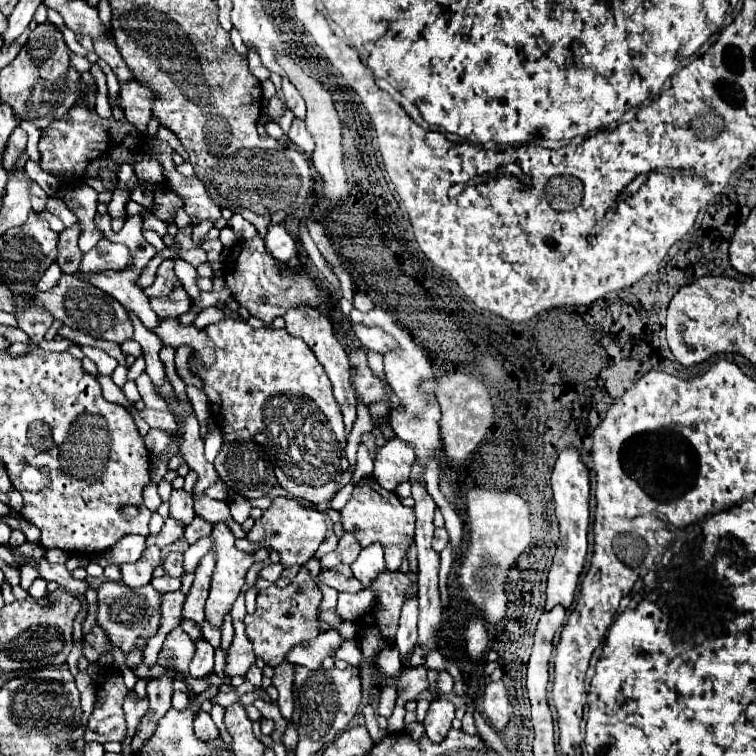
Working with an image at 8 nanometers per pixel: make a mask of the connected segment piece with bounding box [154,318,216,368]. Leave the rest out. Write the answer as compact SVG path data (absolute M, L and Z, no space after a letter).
M160 318L160 326L154 334L162 340L162 346L172 346L174 350L188 346L192 350L192 356L196 356L204 368L216 362L212 342L206 338L204 330L196 328L194 324L182 324L178 318Z

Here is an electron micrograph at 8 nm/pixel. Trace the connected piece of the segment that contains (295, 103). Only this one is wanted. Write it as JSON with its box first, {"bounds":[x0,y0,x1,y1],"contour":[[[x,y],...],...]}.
{"bounds":[282,78,306,118],"contour":[[[288,78],[282,80],[282,96],[284,96],[284,102],[286,106],[294,112],[296,118],[304,118],[306,116],[306,106],[304,106],[304,100],[300,96],[300,92],[290,84]]]}

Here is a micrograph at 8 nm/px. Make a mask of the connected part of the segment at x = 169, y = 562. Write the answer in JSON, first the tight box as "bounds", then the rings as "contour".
{"bounds":[162,552,184,576],"contour":[[[170,552],[168,558],[162,562],[162,566],[166,568],[168,576],[182,576],[184,574],[184,566],[182,566],[182,554],[178,552]]]}

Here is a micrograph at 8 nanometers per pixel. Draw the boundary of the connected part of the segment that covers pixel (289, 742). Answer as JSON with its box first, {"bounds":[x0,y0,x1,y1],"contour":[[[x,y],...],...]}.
{"bounds":[283,722,299,750],"contour":[[[289,722],[288,728],[283,735],[283,744],[287,750],[294,750],[297,747],[297,743],[299,740],[298,729],[294,727],[294,725]]]}

